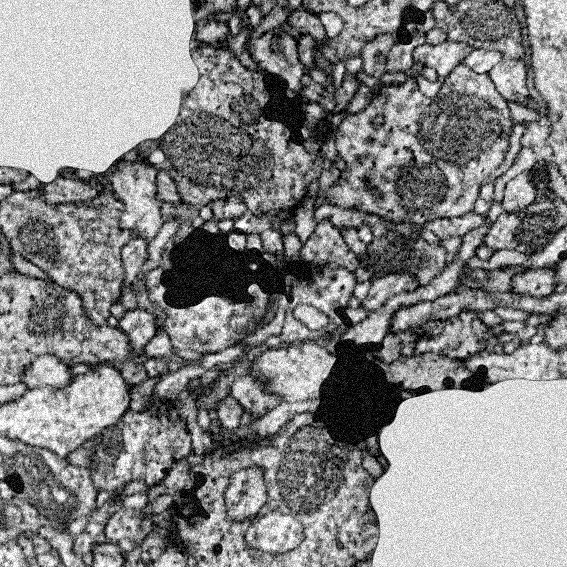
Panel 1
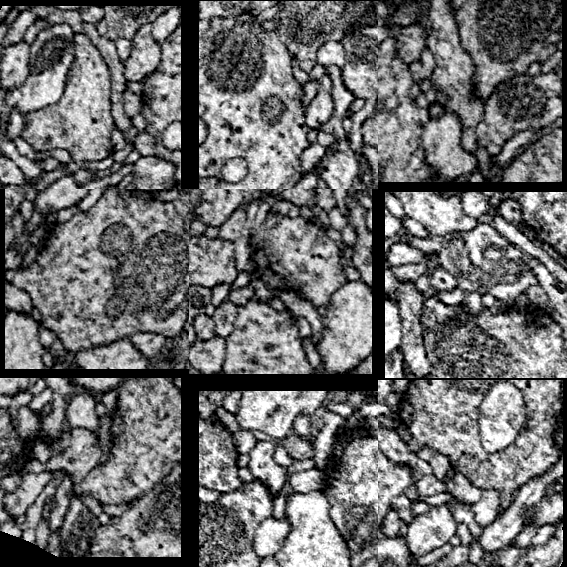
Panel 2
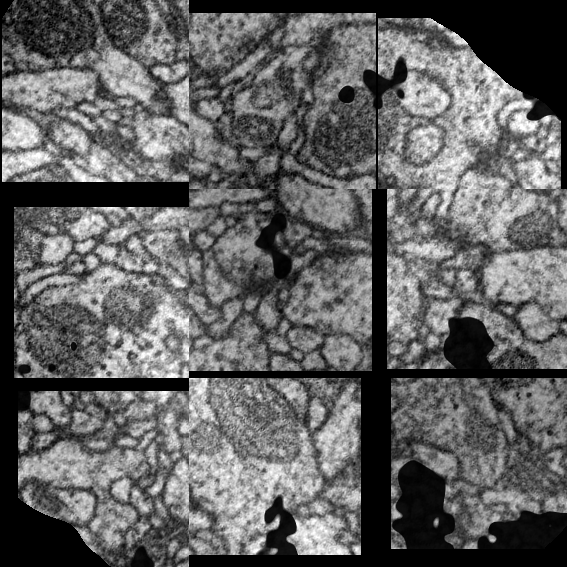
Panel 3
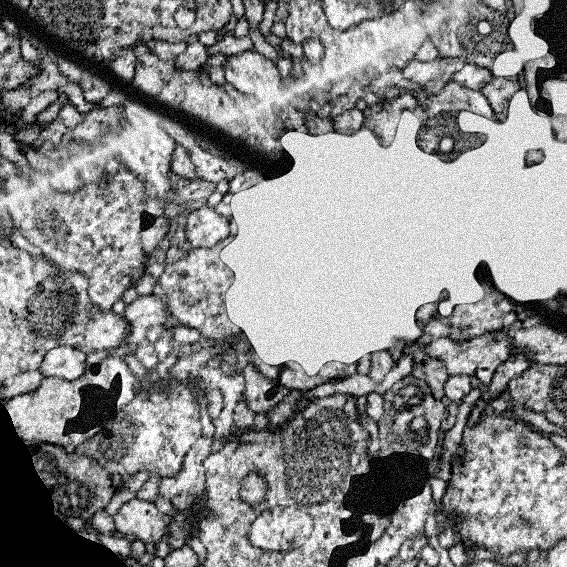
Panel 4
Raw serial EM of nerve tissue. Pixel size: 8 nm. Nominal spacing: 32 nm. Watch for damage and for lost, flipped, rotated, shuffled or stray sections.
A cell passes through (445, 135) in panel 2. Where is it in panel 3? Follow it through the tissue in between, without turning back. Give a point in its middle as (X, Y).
(203, 138)

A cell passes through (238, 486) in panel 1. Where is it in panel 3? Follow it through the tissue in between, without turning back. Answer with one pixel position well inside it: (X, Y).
(423, 142)

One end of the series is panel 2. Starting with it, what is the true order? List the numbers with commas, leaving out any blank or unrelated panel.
2, 4, 3, 1

